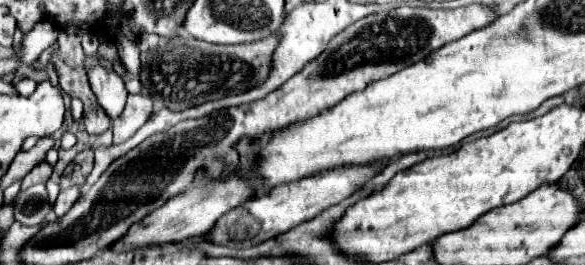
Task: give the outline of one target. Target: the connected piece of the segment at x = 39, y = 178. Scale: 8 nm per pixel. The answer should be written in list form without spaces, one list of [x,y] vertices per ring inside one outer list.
[[[43,162],[43,164],[39,164],[37,168],[33,168],[29,174],[22,179],[21,190],[26,190],[29,186],[33,186],[33,184],[39,184],[39,182],[47,182],[49,178],[51,178],[51,166],[47,164],[47,162]]]

